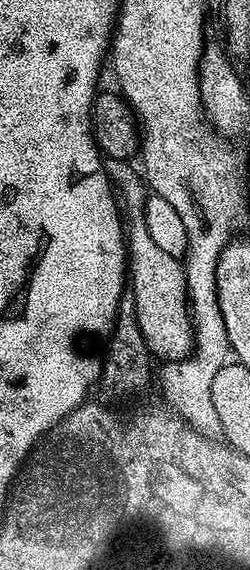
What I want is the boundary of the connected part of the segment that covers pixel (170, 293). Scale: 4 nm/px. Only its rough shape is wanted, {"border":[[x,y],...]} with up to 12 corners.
{"border":[[105,159],[124,207],[130,292],[149,353],[189,357],[183,263],[150,237],[149,189],[129,159]]}

